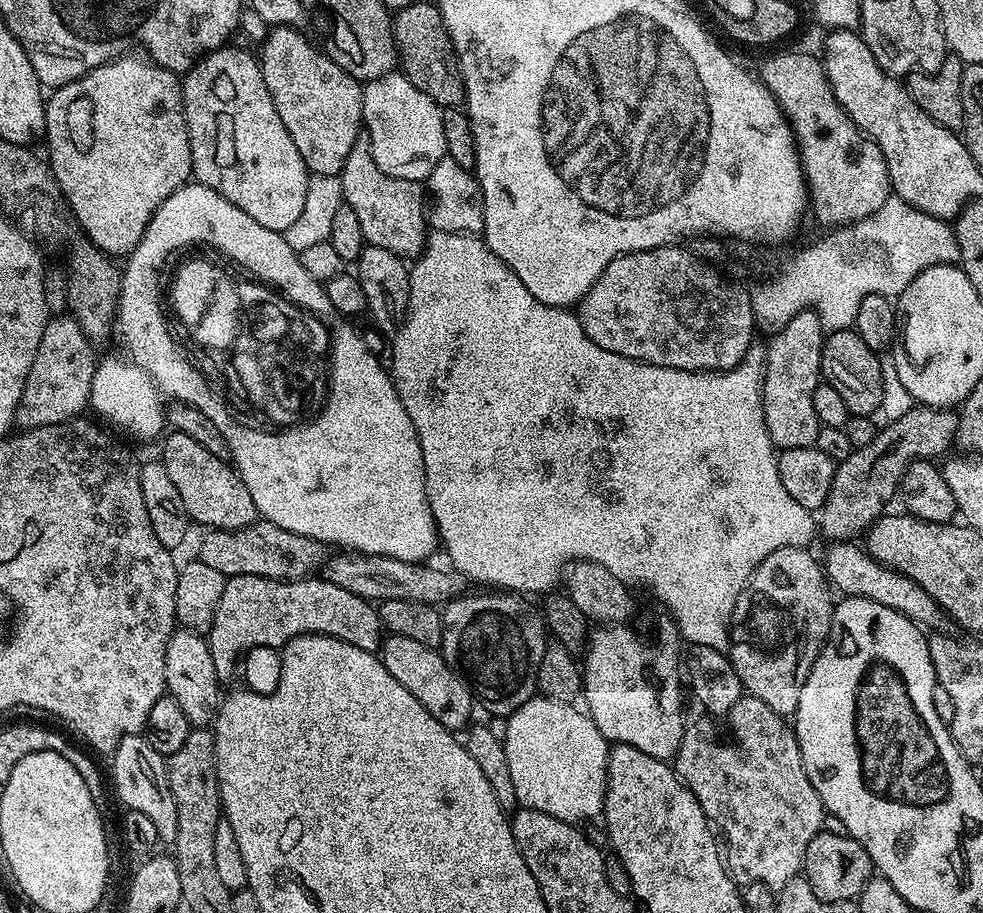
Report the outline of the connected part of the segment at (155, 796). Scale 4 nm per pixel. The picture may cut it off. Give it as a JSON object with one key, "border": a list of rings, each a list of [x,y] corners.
{"border":[[[143,735],[124,736],[120,745],[111,753],[112,780],[116,783],[116,796],[128,807],[129,813],[137,812],[154,822],[157,841],[175,841],[178,834],[178,810],[174,806],[174,794],[170,794],[166,757],[158,754]]]}

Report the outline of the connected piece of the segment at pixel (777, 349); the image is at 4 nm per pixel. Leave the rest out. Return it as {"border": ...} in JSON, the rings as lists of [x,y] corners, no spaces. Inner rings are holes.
{"border":[[[809,310],[799,312],[781,332],[775,333],[772,340],[766,344],[764,353],[764,385],[762,386],[762,410],[766,420],[766,430],[770,434],[773,445],[777,449],[786,448],[811,448],[815,445],[821,424],[818,422],[818,414],[814,414],[814,394],[815,388],[822,383],[822,373],[820,371],[820,359],[822,358],[822,346],[825,338],[824,327],[820,324],[820,319],[816,313]]]}

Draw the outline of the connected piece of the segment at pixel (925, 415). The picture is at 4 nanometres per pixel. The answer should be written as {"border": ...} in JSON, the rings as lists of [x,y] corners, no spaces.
{"border":[[[913,406],[902,418],[887,421],[874,442],[853,448],[849,457],[836,465],[830,494],[818,510],[818,532],[828,542],[852,542],[863,537],[878,517],[885,515],[892,495],[897,495],[904,473],[921,458],[936,458],[955,439],[959,415],[951,408]]]}

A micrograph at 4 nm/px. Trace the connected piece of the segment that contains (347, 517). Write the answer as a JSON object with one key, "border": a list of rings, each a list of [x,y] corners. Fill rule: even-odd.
{"border":[[[183,184],[174,190],[174,194],[170,194],[170,198],[166,198],[166,202],[162,202],[162,206],[158,206],[154,218],[150,218],[146,226],[142,242],[138,242],[138,246],[134,246],[132,253],[123,261],[118,324],[125,328],[120,336],[120,356],[101,359],[93,374],[93,385],[90,386],[90,408],[101,416],[101,421],[109,420],[113,429],[121,428],[140,440],[152,440],[156,435],[159,437],[162,408],[160,412],[156,392],[161,392],[168,402],[189,404],[191,408],[206,414],[214,426],[218,426],[218,434],[222,434],[232,452],[231,463],[242,478],[246,490],[250,490],[250,498],[254,498],[257,513],[263,519],[274,522],[274,526],[282,526],[282,530],[290,530],[306,538],[321,540],[329,546],[337,544],[340,550],[351,550],[365,556],[389,556],[415,564],[427,561],[428,555],[438,548],[436,523],[426,498],[422,446],[418,442],[414,422],[410,422],[410,414],[406,414],[406,406],[402,406],[398,398],[398,390],[392,384],[389,369],[380,365],[379,358],[368,349],[367,342],[348,325],[351,323],[346,322],[345,317],[339,316],[330,306],[324,284],[303,268],[300,254],[286,246],[283,234],[266,230],[266,226],[254,222],[246,210],[238,210],[238,206],[205,184]],[[231,324],[248,328],[248,336],[240,336],[233,342],[232,356],[224,352],[224,328]]]}

